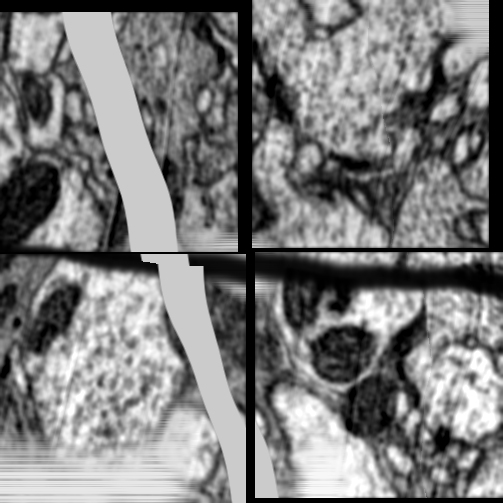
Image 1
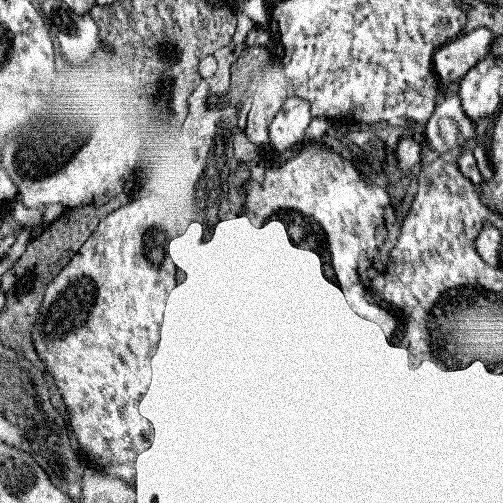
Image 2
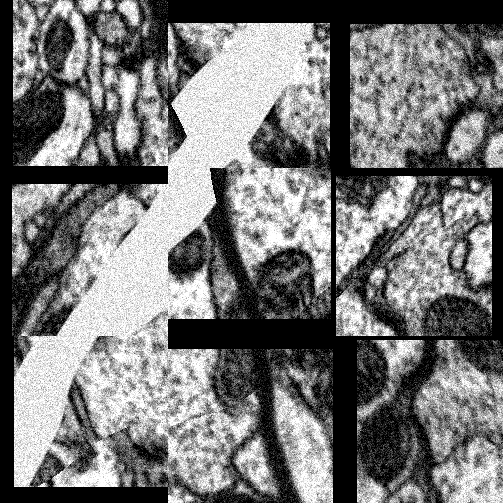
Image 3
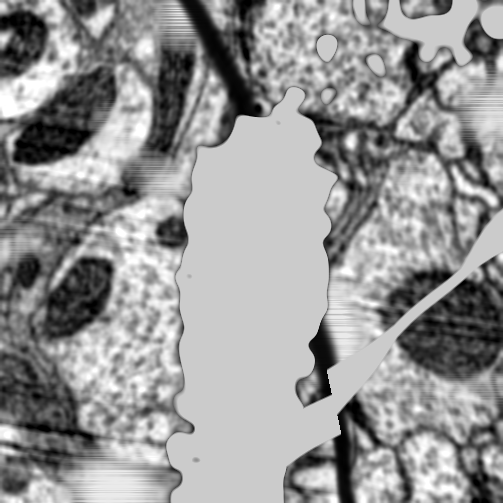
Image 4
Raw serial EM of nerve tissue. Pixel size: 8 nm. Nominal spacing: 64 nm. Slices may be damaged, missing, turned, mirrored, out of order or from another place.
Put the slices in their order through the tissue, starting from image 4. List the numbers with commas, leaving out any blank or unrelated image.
4, 2, 1, 3

